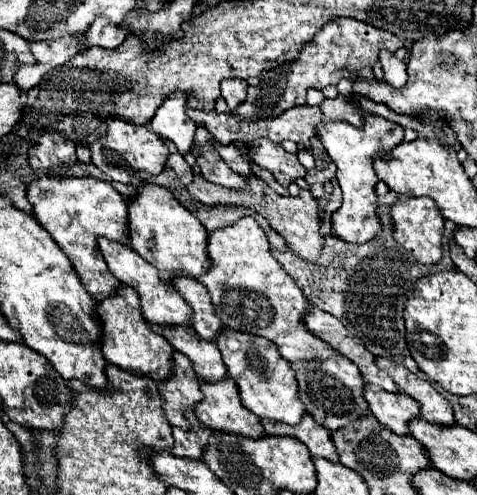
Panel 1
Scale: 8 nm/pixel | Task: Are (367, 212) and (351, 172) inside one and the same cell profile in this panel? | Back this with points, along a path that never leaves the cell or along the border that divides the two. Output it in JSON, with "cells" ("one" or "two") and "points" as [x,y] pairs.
{"cells":"one","points":[[353,193]]}

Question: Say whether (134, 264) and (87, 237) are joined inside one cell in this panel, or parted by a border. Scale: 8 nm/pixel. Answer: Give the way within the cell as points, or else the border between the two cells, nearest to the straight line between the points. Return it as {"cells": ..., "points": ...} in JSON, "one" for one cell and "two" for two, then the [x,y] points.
{"cells":"two","points":[[122,285],[109,270],[105,258],[100,253],[97,240],[103,237],[120,242],[121,244],[128,244]]}

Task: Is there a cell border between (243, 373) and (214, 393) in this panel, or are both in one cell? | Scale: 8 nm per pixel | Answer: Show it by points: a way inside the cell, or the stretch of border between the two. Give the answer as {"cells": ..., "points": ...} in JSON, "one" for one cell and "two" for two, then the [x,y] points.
{"cells":"two","points":[[228,377],[235,379],[236,385],[239,387],[240,401],[243,403],[243,406],[261,419]]}

